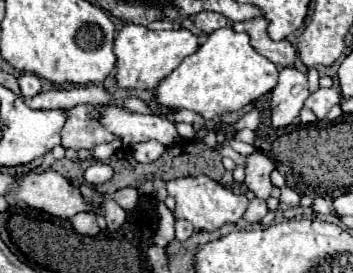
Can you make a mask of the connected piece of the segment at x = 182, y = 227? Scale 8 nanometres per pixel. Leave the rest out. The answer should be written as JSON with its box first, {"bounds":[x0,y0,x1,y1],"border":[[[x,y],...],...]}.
{"bounds":[174,219,196,241],"border":[[[176,219],[174,221],[174,227],[176,227],[176,239],[178,241],[184,241],[184,239],[188,239],[196,229],[192,227],[192,223],[190,221],[184,221],[184,219]]]}

